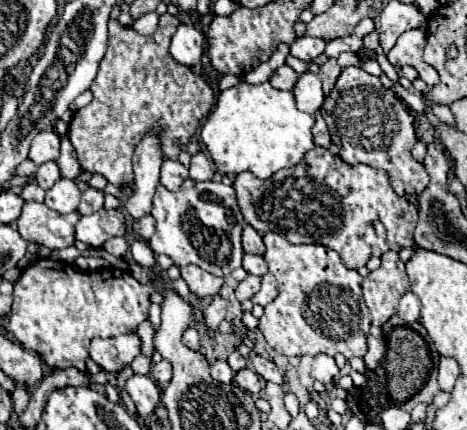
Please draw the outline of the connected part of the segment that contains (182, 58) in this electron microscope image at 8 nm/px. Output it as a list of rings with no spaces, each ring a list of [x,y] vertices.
[[[180,25],[172,37],[170,55],[176,63],[194,67],[200,63],[200,57],[204,53],[204,43],[206,43],[206,39],[204,39],[202,31],[198,31],[196,27],[190,27],[190,25]]]

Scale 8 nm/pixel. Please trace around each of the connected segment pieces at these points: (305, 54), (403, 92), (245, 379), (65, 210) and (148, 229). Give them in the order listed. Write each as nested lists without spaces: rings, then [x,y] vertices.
[[[298,37],[294,43],[292,43],[292,47],[290,47],[290,55],[292,57],[298,57],[298,59],[302,59],[302,61],[312,61],[312,59],[316,59],[320,53],[324,53],[324,47],[326,47],[326,43],[324,41],[320,41],[320,39],[316,39],[316,37]]]
[[[380,75],[380,81],[382,81],[382,85],[386,87],[386,89],[393,90],[398,93],[402,100],[412,109],[417,112],[427,112],[430,111],[425,105],[422,94],[415,93],[403,88],[399,83],[394,84],[392,81],[388,81],[388,77],[384,77],[384,75]]]
[[[242,369],[242,371],[238,371],[236,373],[236,383],[240,385],[240,389],[244,389],[244,391],[248,391],[248,393],[252,393],[252,395],[256,395],[256,393],[260,393],[260,379],[258,379],[258,375],[256,375],[256,371],[254,369]]]
[[[60,179],[60,181],[56,181],[56,185],[54,185],[52,189],[46,191],[44,203],[46,203],[50,209],[54,209],[54,211],[58,211],[58,213],[62,213],[62,215],[68,215],[68,213],[72,213],[72,211],[78,209],[80,189],[76,187],[74,181],[70,181],[70,179]]]
[[[152,215],[142,217],[140,221],[132,221],[130,231],[132,231],[136,237],[144,237],[144,241],[146,241],[146,239],[150,239],[152,233],[156,231],[156,221],[154,221]]]

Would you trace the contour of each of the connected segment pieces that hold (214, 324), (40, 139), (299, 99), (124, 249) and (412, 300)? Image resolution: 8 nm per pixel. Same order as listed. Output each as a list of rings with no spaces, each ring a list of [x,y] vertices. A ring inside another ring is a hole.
[[[214,295],[212,297],[212,303],[208,305],[208,309],[204,311],[204,321],[206,321],[206,327],[208,327],[208,335],[216,335],[218,331],[218,325],[224,321],[226,317],[226,299],[222,299],[220,295]]]
[[[40,131],[30,147],[28,159],[32,159],[36,165],[42,165],[46,161],[56,161],[60,155],[60,137],[54,131]]]
[[[304,73],[298,77],[294,89],[292,89],[294,97],[296,97],[296,105],[300,111],[314,115],[324,101],[324,93],[322,93],[322,83],[320,77],[314,73]]]
[[[112,237],[104,243],[104,249],[112,255],[118,255],[118,257],[126,257],[128,255],[128,239],[126,237]]]
[[[406,293],[402,299],[400,299],[400,307],[398,307],[398,315],[406,321],[406,325],[414,323],[420,319],[420,299],[414,295],[414,293]]]

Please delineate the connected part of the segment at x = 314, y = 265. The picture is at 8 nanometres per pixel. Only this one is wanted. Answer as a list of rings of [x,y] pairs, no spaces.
[[[266,233],[264,235],[266,253],[264,259],[268,263],[270,273],[278,281],[278,297],[264,307],[264,315],[260,317],[258,329],[262,331],[268,345],[286,357],[302,357],[302,355],[336,355],[342,353],[346,359],[352,357],[364,357],[368,351],[366,337],[370,333],[370,313],[364,305],[362,297],[362,277],[358,271],[344,267],[338,253],[324,247],[324,245],[292,245],[284,241],[278,233]]]

